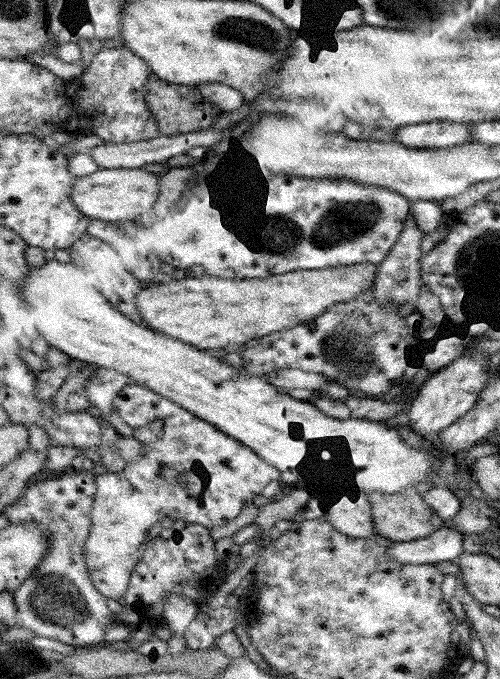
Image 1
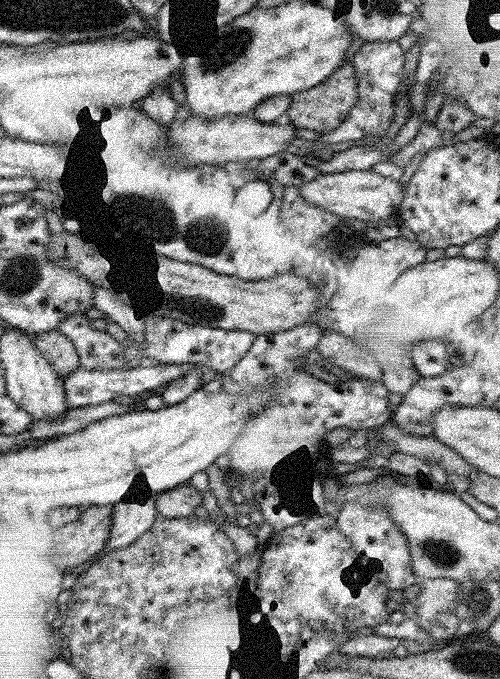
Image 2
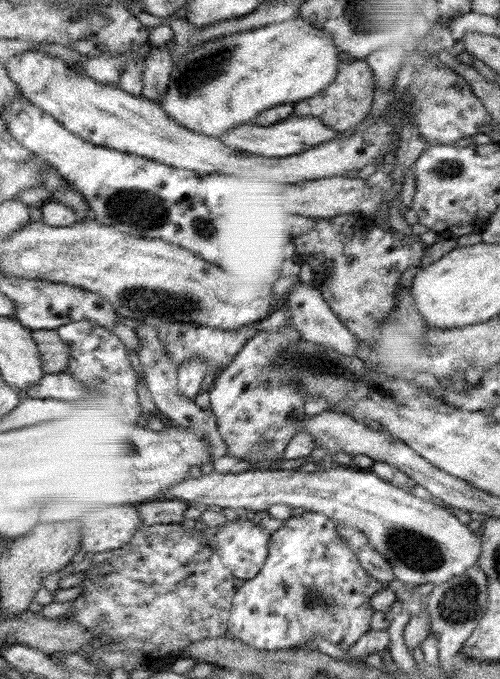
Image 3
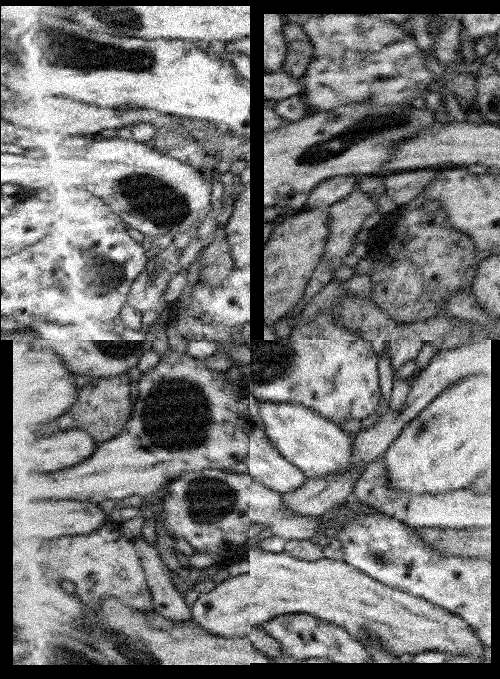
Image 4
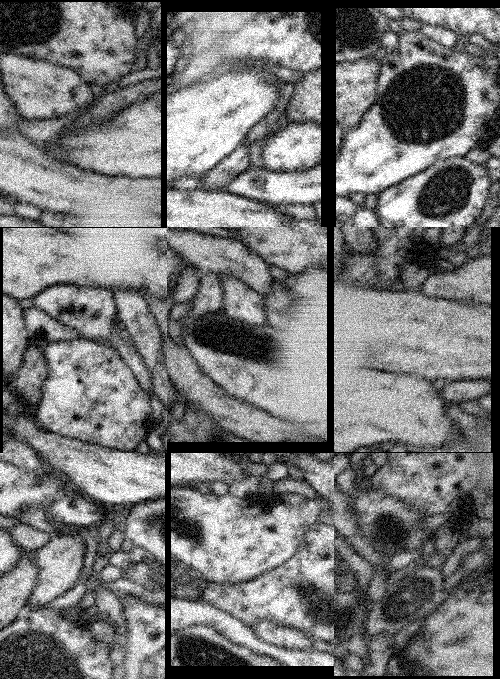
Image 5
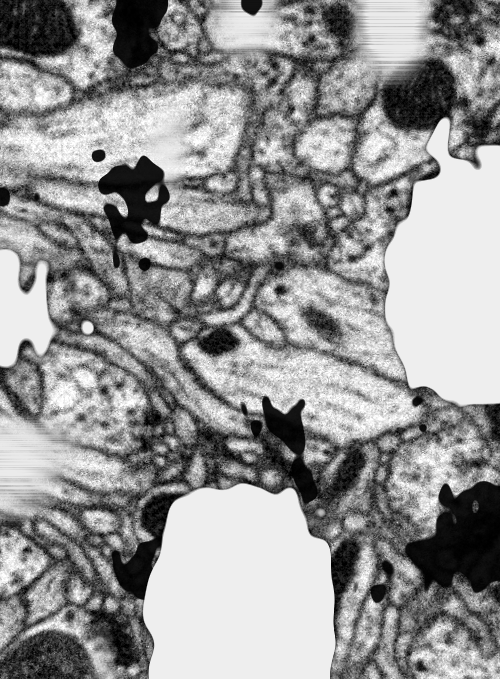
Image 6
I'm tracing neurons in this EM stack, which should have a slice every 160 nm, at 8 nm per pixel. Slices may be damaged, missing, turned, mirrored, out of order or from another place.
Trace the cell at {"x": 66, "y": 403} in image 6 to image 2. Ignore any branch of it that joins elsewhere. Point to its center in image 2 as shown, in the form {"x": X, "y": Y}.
{"x": 96, "y": 351}

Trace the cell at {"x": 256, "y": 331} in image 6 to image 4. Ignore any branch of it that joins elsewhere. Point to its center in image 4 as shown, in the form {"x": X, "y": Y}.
{"x": 384, "y": 549}

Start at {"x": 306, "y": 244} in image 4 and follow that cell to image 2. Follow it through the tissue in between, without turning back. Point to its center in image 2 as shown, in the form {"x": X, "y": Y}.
{"x": 77, "y": 542}

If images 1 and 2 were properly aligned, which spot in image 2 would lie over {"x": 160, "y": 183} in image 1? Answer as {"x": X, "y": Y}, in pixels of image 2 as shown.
{"x": 340, "y": 180}

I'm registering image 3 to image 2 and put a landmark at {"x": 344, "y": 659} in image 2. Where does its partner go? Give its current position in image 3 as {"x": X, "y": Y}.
{"x": 333, "y": 655}

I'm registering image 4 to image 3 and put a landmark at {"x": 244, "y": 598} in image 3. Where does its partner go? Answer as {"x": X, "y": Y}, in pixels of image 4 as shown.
{"x": 499, "y": 273}

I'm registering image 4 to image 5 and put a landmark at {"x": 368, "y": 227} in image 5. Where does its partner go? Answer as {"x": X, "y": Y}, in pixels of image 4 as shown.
{"x": 147, "y": 542}

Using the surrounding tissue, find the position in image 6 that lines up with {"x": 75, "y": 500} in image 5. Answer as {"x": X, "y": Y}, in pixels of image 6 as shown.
{"x": 84, "y": 505}

